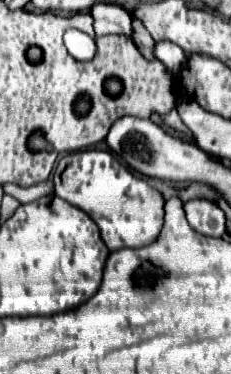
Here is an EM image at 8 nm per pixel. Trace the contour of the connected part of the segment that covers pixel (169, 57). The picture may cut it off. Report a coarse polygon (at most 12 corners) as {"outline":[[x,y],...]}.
{"outline":[[155,42],[155,58],[169,70],[181,70],[187,56],[173,42]]}

